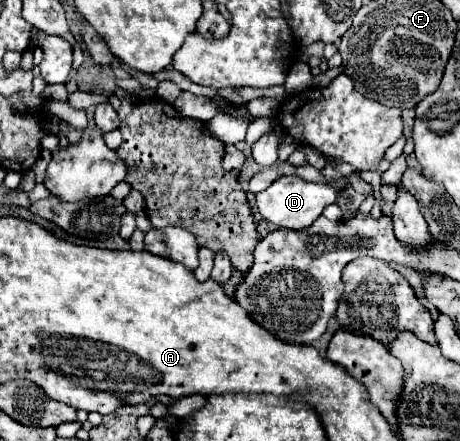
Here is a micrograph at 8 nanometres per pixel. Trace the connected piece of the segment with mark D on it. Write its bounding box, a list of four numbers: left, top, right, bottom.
[255,177,337,229]

